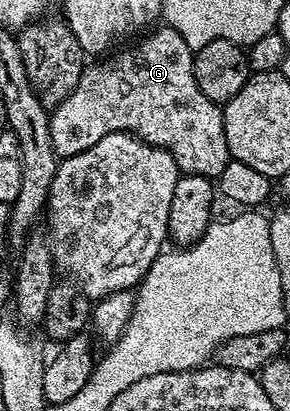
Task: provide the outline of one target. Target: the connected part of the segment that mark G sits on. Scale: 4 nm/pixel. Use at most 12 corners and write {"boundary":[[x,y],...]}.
{"boundary":[[152,28],[50,110],[56,157],[110,133],[217,179],[233,158],[193,50]]}

